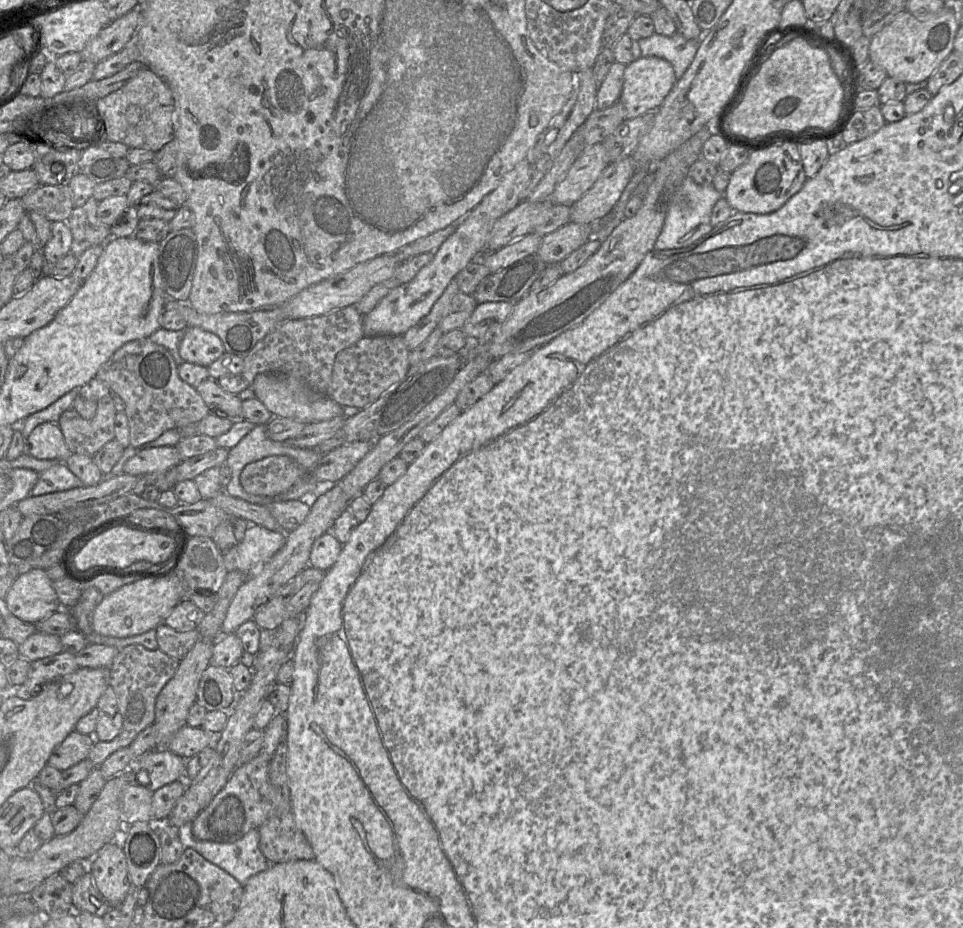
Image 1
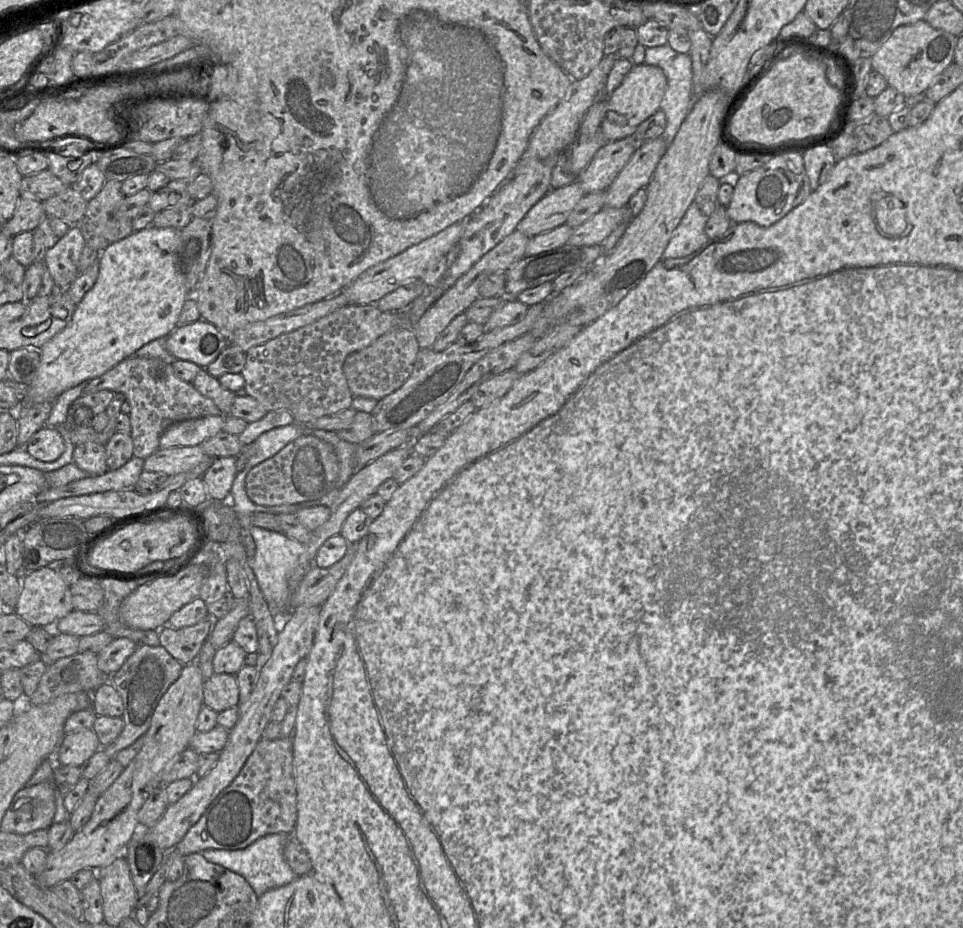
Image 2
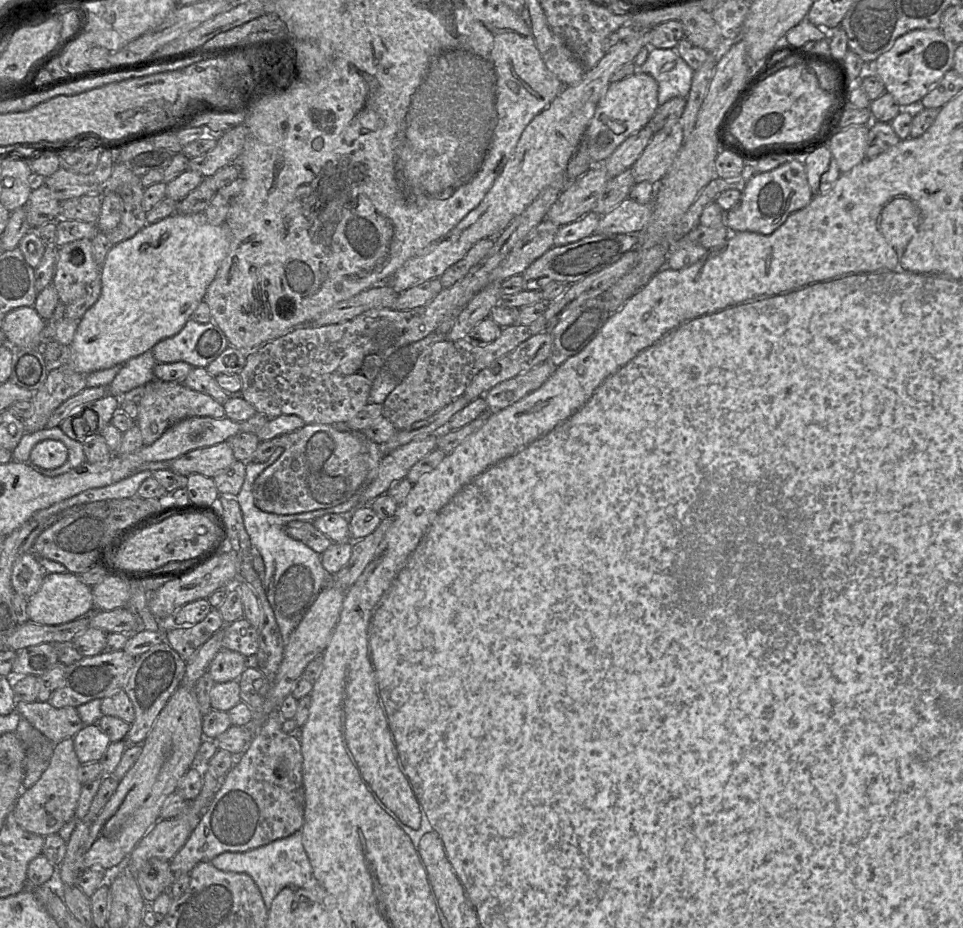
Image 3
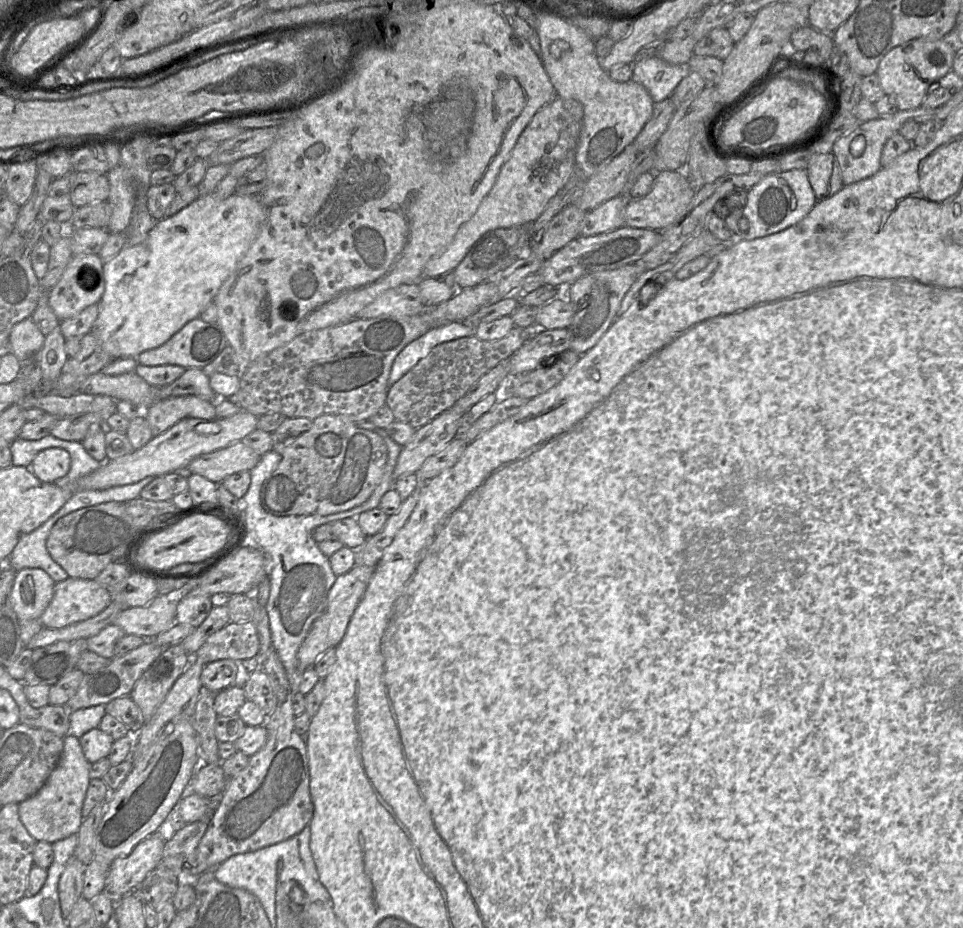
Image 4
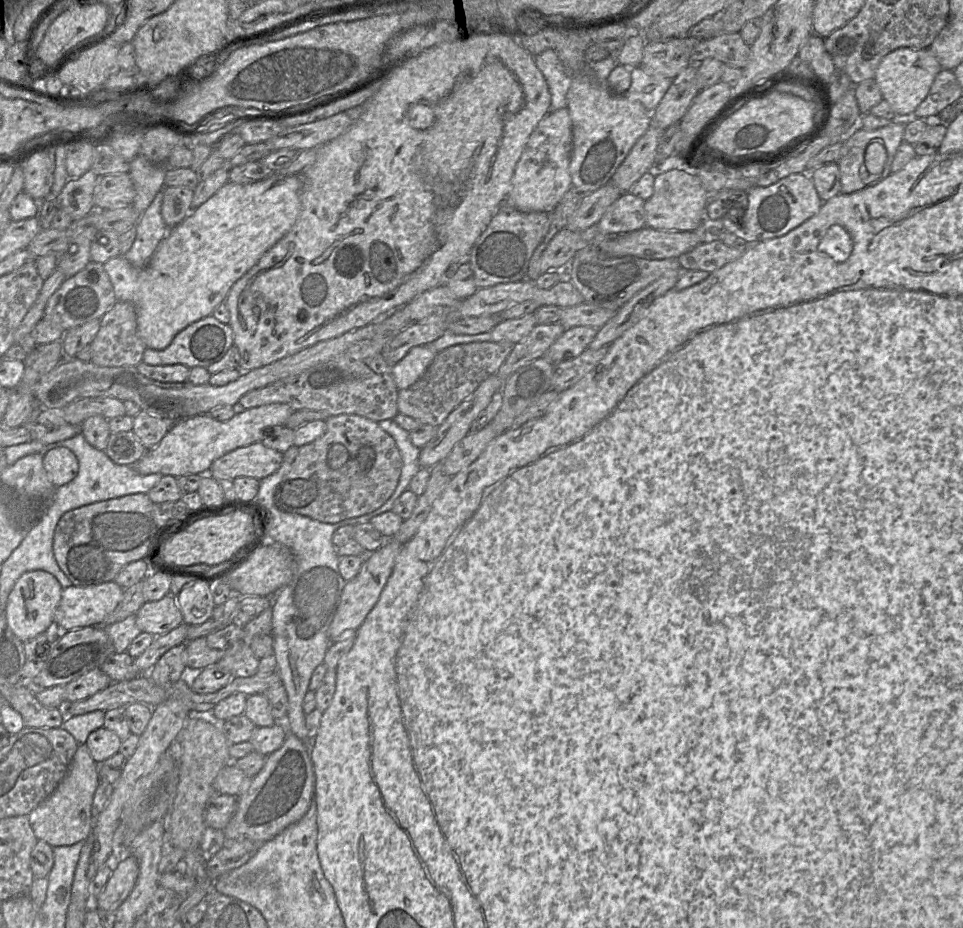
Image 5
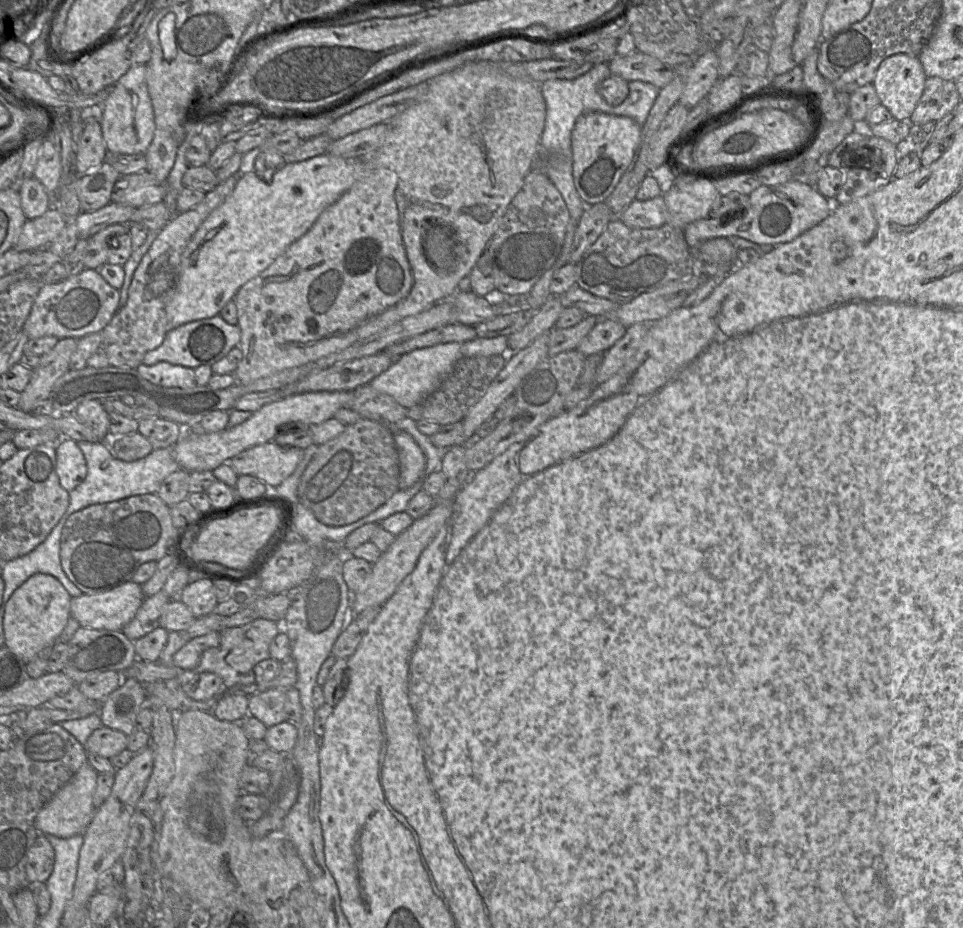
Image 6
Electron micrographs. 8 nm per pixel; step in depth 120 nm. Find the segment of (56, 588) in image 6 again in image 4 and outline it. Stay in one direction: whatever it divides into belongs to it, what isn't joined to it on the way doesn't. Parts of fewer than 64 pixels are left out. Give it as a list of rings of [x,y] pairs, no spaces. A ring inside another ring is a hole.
[[[40,568],[16,572],[11,590],[11,604],[19,621],[39,619],[49,606],[55,581]]]

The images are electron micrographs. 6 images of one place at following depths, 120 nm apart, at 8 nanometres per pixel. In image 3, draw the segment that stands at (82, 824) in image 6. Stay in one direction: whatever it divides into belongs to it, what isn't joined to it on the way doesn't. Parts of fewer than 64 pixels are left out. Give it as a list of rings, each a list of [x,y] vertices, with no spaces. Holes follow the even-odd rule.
[[[73,738],[54,744],[49,766],[30,788],[23,789],[13,807],[17,824],[27,832],[46,837],[58,833],[65,823],[75,817],[82,784],[78,779],[81,763],[74,750]]]

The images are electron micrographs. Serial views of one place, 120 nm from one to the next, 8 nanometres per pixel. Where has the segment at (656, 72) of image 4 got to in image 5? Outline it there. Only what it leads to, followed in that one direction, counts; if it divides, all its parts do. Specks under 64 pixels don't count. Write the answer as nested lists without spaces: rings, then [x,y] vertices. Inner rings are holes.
[[[640,66],[631,68],[631,84],[623,94],[630,101],[640,102],[649,113],[653,113],[673,79],[660,74],[647,74]]]

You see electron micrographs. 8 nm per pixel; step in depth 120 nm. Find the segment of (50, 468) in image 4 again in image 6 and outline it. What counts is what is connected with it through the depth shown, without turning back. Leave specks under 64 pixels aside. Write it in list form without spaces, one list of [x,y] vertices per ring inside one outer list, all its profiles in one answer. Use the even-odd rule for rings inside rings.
[[[61,438],[57,442],[56,472],[61,486],[67,492],[75,489],[86,478],[86,460],[76,441]]]

